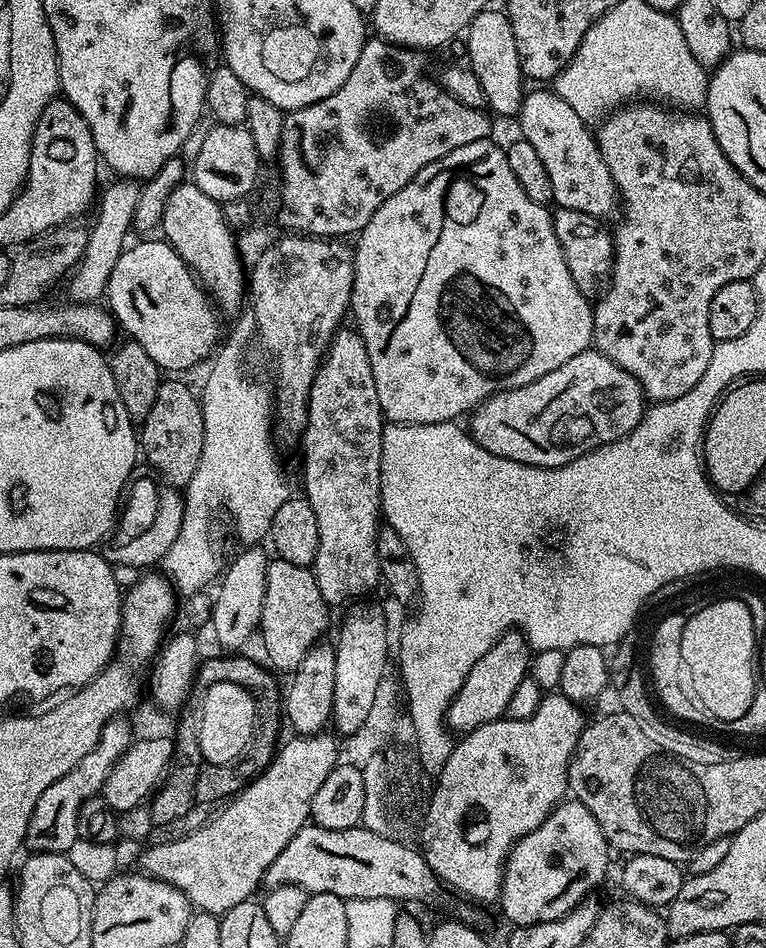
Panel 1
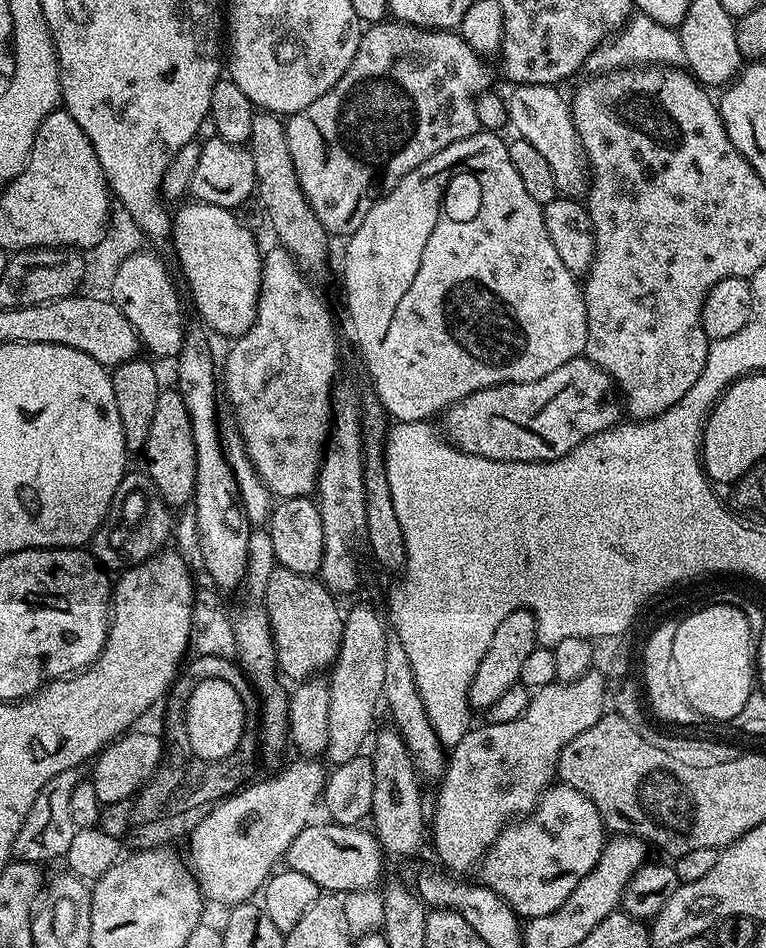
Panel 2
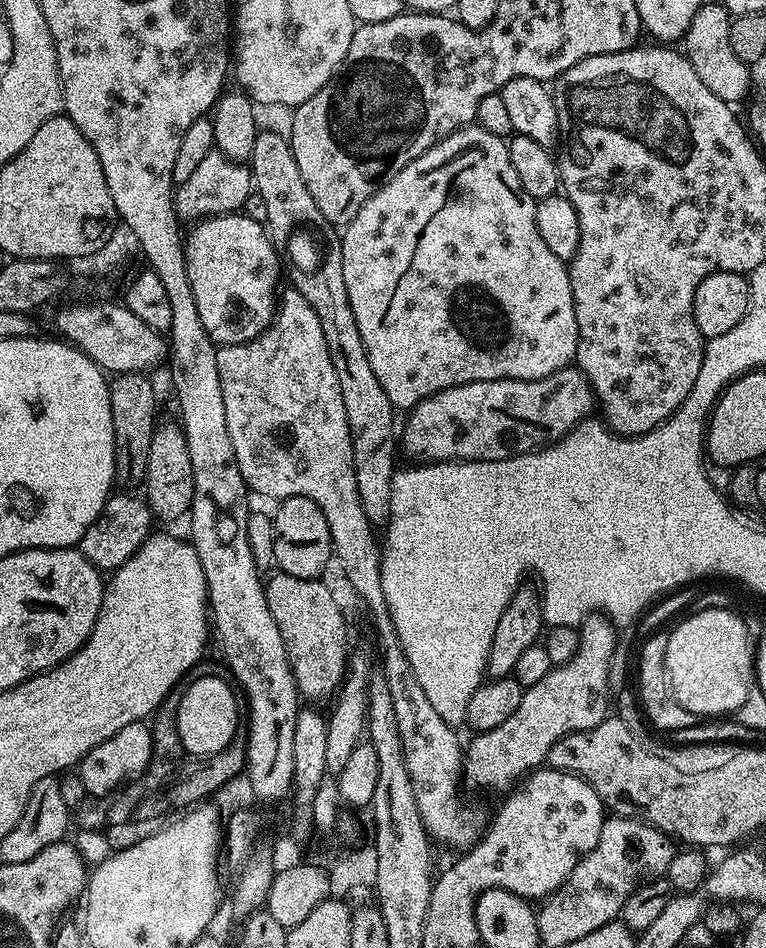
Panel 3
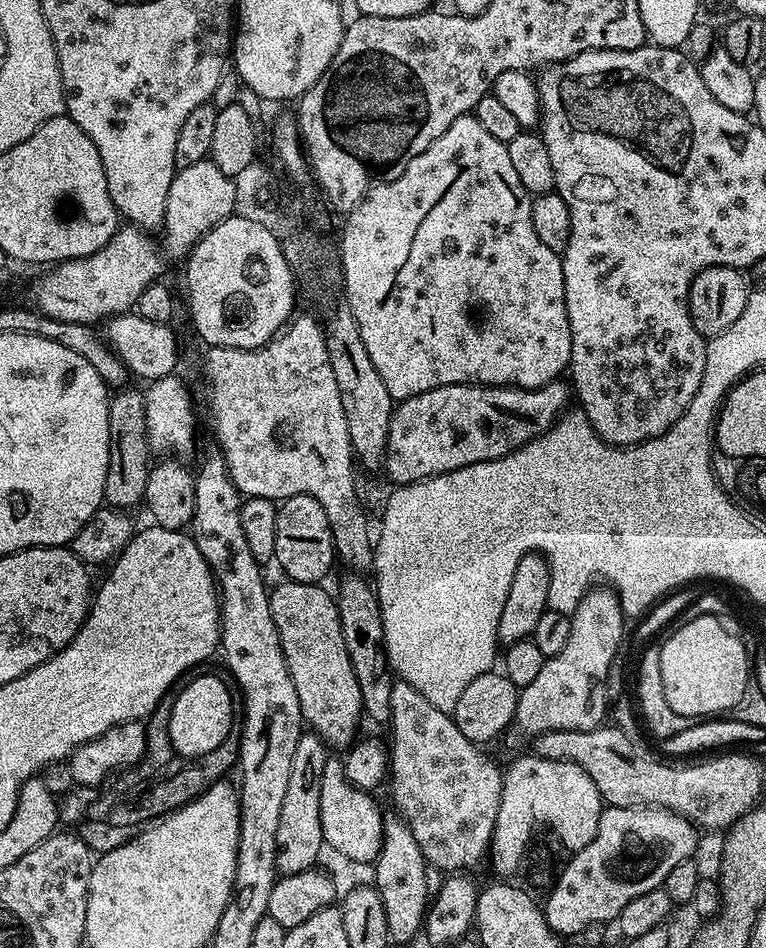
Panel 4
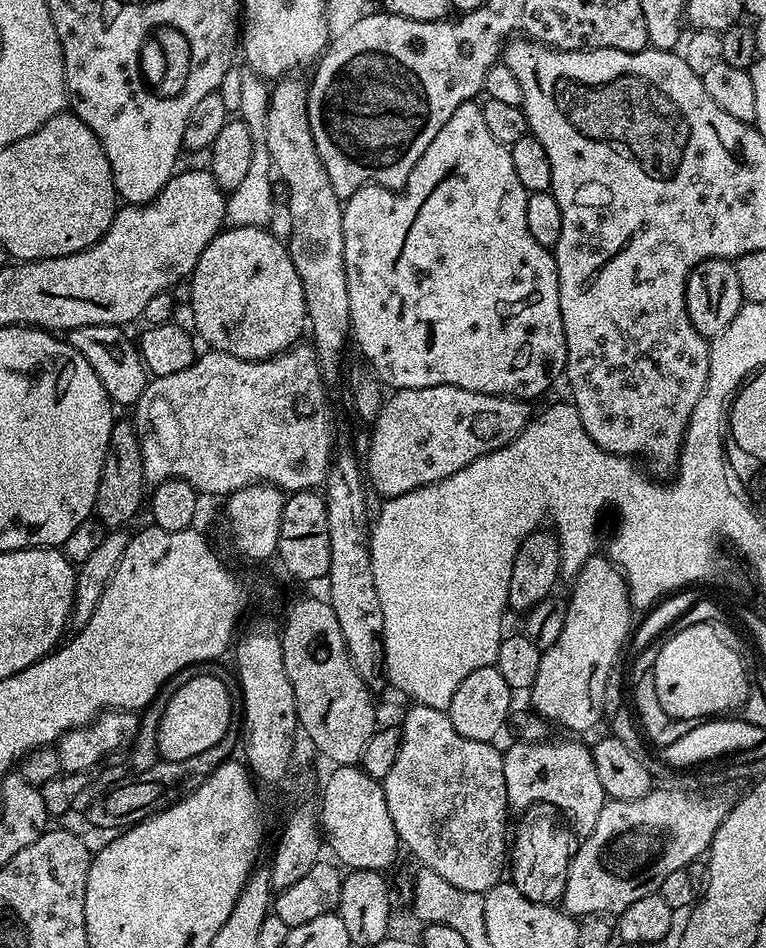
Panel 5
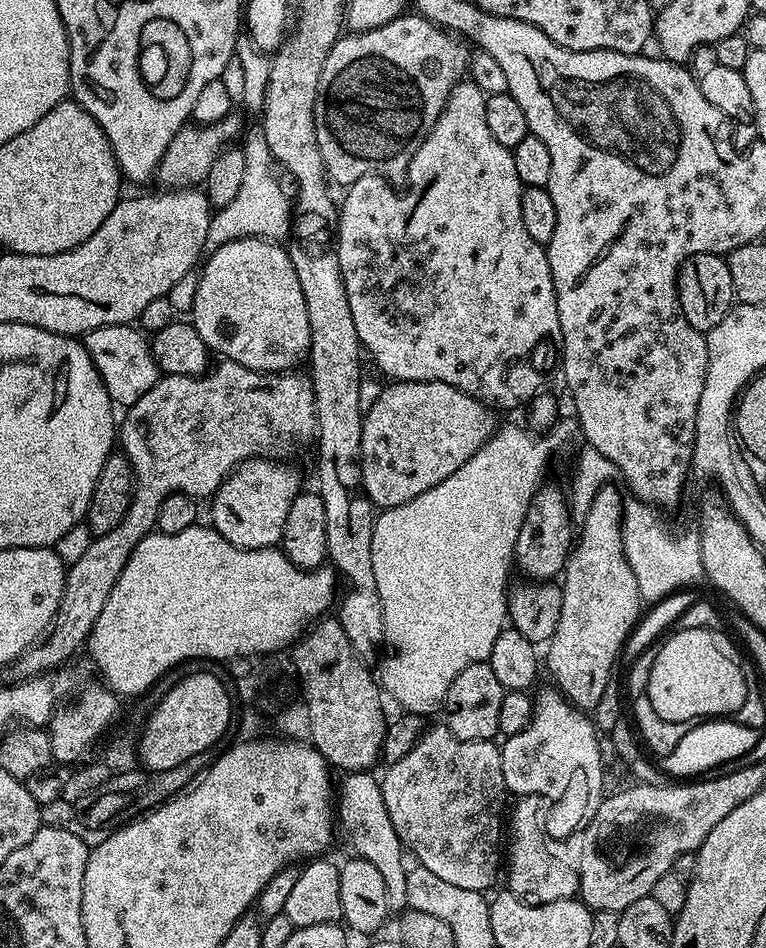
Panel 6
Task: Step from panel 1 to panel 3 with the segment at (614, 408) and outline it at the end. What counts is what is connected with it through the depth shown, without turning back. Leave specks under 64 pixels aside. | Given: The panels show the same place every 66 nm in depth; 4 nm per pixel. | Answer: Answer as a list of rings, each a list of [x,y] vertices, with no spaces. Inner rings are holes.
[[[569,366],[560,368],[554,374],[537,380],[475,380],[469,384],[459,384],[453,388],[443,388],[442,391],[428,396],[422,402],[418,402],[407,413],[408,421],[402,424],[402,452],[409,456],[412,462],[459,462],[461,460],[505,460],[511,456],[521,456],[527,452],[534,452],[537,448],[546,448],[555,444],[563,436],[568,435],[581,420],[589,415],[594,408],[594,393],[590,382],[580,373],[579,368]]]

